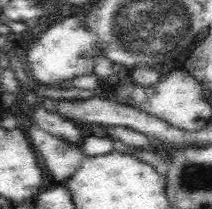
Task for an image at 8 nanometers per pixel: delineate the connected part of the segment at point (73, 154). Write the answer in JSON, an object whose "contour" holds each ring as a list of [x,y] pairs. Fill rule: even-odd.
{"contour":[[[33,119],[28,139],[36,153],[43,158],[45,171],[59,183],[69,179],[87,157],[79,145],[53,137],[35,124]]]}

